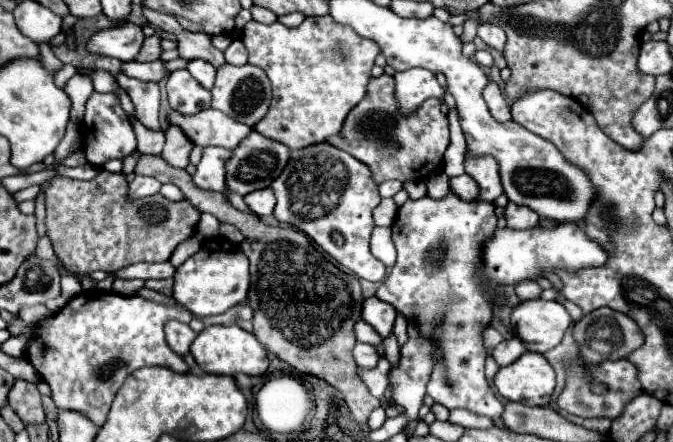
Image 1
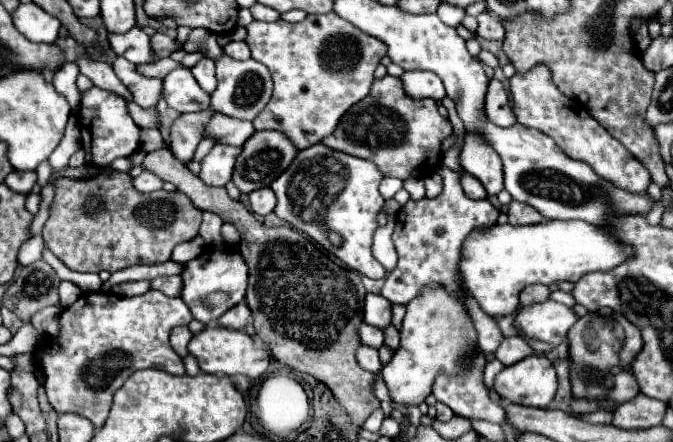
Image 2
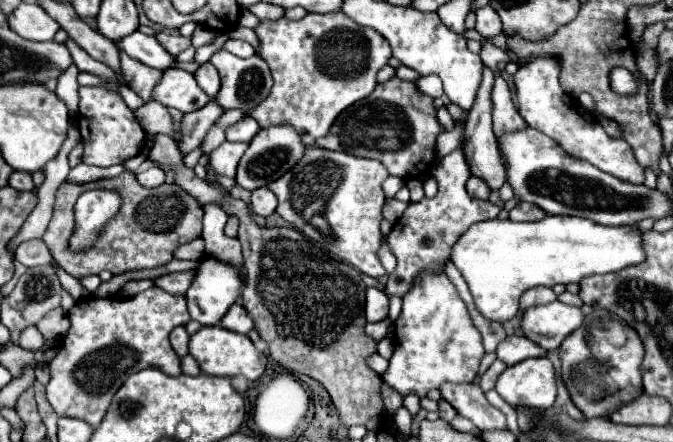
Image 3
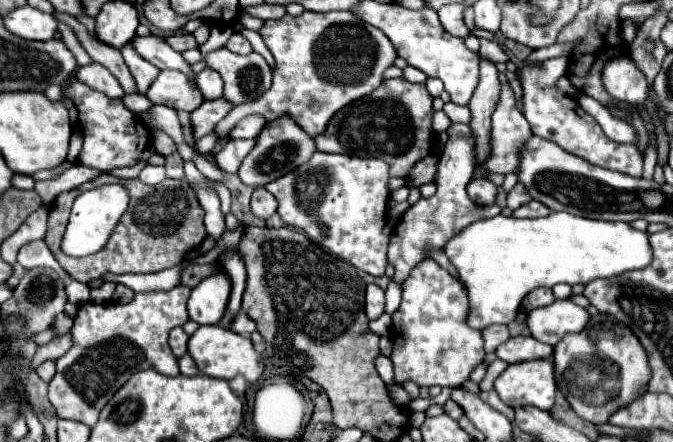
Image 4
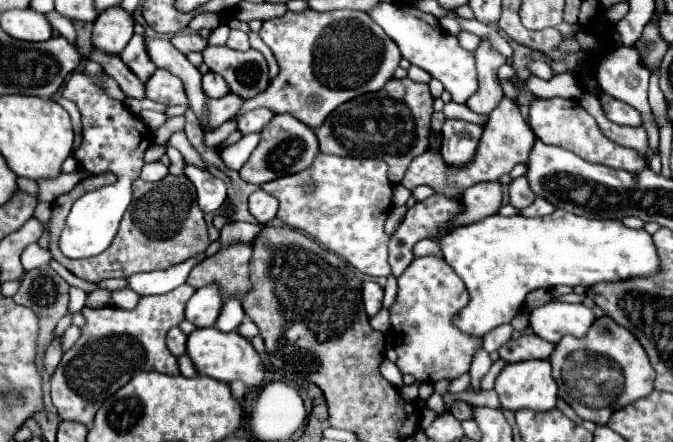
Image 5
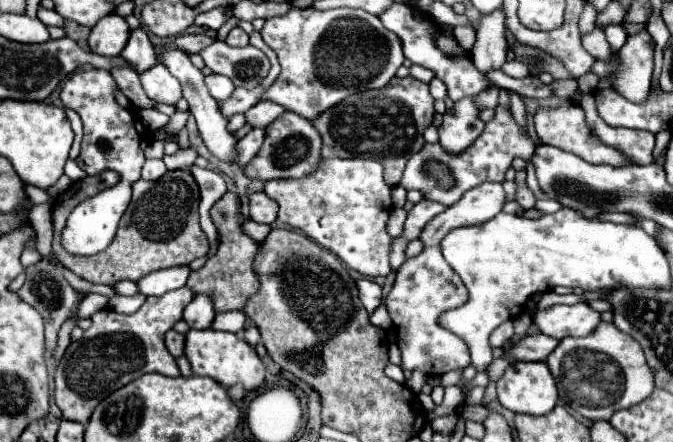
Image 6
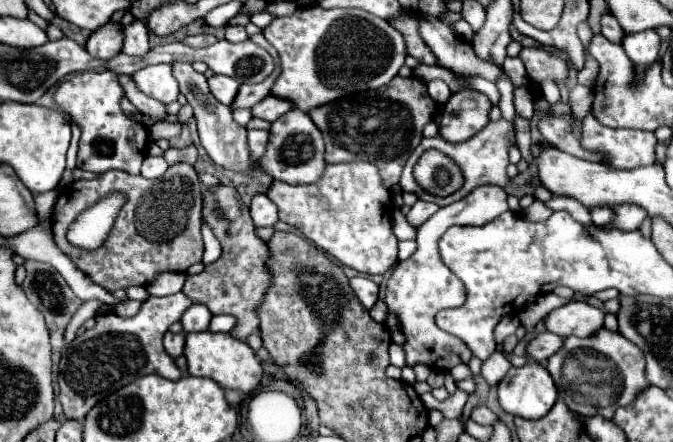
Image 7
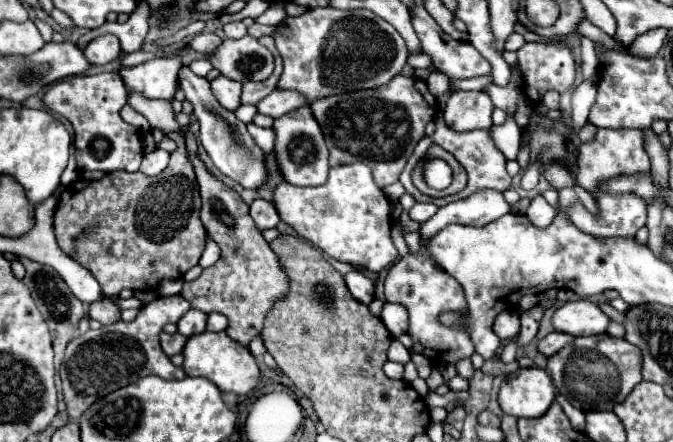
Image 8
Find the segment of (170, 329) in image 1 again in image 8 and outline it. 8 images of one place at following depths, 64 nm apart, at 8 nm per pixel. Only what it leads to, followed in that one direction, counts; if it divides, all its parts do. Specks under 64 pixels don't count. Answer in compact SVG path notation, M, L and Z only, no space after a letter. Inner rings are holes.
M160 334L160 344L162 344L162 350L168 354L168 356L174 356L174 354L180 354L184 344L186 344L186 338L182 334Z

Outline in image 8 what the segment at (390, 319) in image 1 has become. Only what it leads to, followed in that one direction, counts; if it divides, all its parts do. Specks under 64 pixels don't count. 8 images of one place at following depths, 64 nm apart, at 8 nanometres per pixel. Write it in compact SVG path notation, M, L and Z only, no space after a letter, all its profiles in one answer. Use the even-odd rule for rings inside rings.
M348 272L344 274L344 280L346 280L346 286L348 290L352 292L352 296L356 296L356 300L360 300L362 304L370 304L372 298L374 298L374 282L364 276L362 272Z

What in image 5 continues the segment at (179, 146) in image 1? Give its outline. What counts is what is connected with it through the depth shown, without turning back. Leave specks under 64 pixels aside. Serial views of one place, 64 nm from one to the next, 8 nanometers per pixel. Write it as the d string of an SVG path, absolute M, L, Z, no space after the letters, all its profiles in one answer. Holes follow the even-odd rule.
M228 94L220 100L212 100L212 104L208 104L208 120L212 126L220 126L222 122L230 120L232 116L236 116L236 112L240 112L244 104L244 98L242 96L236 96L236 94Z

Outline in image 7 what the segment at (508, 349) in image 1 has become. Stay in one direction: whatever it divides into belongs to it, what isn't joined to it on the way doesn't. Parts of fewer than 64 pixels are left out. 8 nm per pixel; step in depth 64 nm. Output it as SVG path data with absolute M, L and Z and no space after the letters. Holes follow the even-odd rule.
M544 332L544 334L540 334L540 336L530 340L526 352L528 352L530 358L542 362L542 360L548 360L554 352L558 352L558 348L562 344L564 344L564 338L552 334L552 332Z

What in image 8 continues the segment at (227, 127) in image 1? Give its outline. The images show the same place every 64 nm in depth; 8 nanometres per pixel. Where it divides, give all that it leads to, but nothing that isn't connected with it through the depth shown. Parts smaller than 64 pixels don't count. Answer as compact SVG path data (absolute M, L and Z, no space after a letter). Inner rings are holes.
M276 88L272 94L260 100L260 104L256 104L260 114L268 114L272 118L280 118L282 114L288 114L300 106L304 106L304 96L300 96L298 92L288 92L284 88Z

